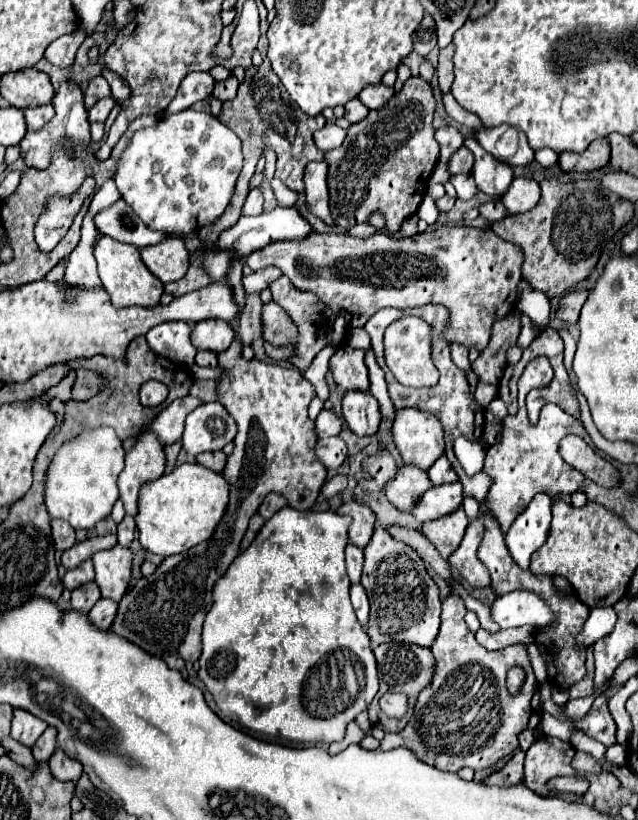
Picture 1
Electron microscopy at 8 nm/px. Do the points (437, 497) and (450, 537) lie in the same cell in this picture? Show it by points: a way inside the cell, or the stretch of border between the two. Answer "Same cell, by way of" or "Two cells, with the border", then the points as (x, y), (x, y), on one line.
Two cells, with the border (422, 524), (451, 515), (451, 513), (454, 513), (462, 506)

